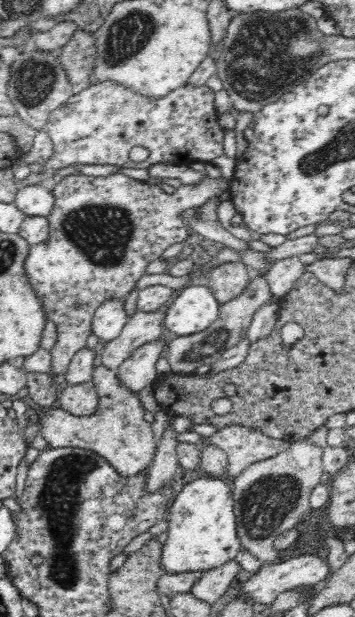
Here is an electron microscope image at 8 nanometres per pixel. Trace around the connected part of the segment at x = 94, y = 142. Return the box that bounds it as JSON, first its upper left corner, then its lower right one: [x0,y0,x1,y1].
[17,80,237,187]

